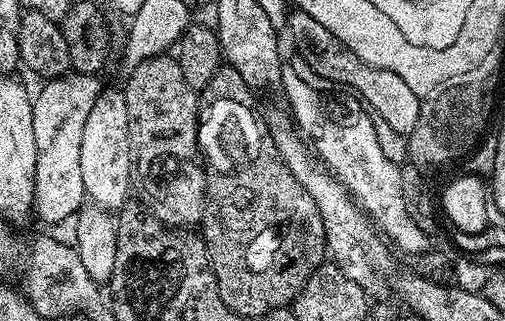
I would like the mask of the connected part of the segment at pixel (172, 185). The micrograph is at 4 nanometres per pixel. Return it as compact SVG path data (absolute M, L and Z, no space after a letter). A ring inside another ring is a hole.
M171 54L154 56L131 68L128 84L122 87L128 114L128 136L132 150L132 187L140 196L139 202L149 215L155 217L166 227L192 229L203 220L204 198L206 197L206 181L204 168L198 158L196 141L196 125L198 95L190 85L186 85L186 77L182 77L182 69Z

